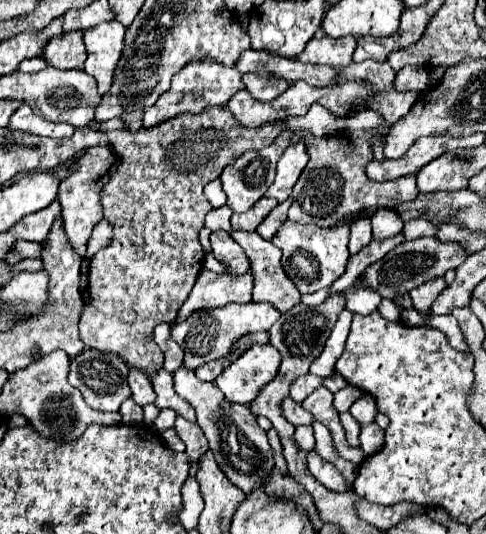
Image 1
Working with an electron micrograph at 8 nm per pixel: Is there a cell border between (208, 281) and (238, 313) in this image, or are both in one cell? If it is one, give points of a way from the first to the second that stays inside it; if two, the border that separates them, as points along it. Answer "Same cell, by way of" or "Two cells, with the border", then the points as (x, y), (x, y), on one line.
Two cells, with the border (172, 326), (181, 324), (181, 322), (188, 318), (188, 315), (197, 310), (220, 308), (232, 303), (246, 304), (252, 301)

